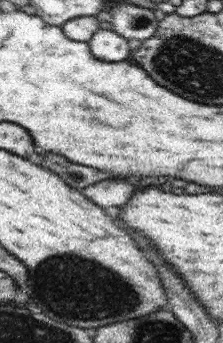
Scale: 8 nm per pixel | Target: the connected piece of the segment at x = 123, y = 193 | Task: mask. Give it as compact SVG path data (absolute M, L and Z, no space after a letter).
M103 180L87 186L81 190L84 196L91 198L101 208L111 206L123 206L133 196L133 186L127 182L115 182L115 180Z

